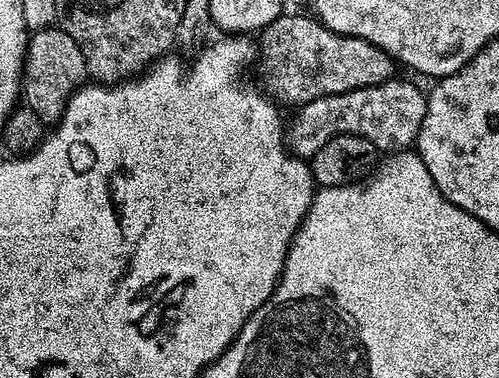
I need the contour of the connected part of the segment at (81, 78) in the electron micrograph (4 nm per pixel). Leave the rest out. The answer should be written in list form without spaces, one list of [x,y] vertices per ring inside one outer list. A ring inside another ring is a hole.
[[[49,27],[35,30],[28,39],[28,51],[24,54],[22,97],[43,123],[59,121],[68,105],[68,98],[85,84],[88,77],[86,59],[82,47],[62,28]]]

